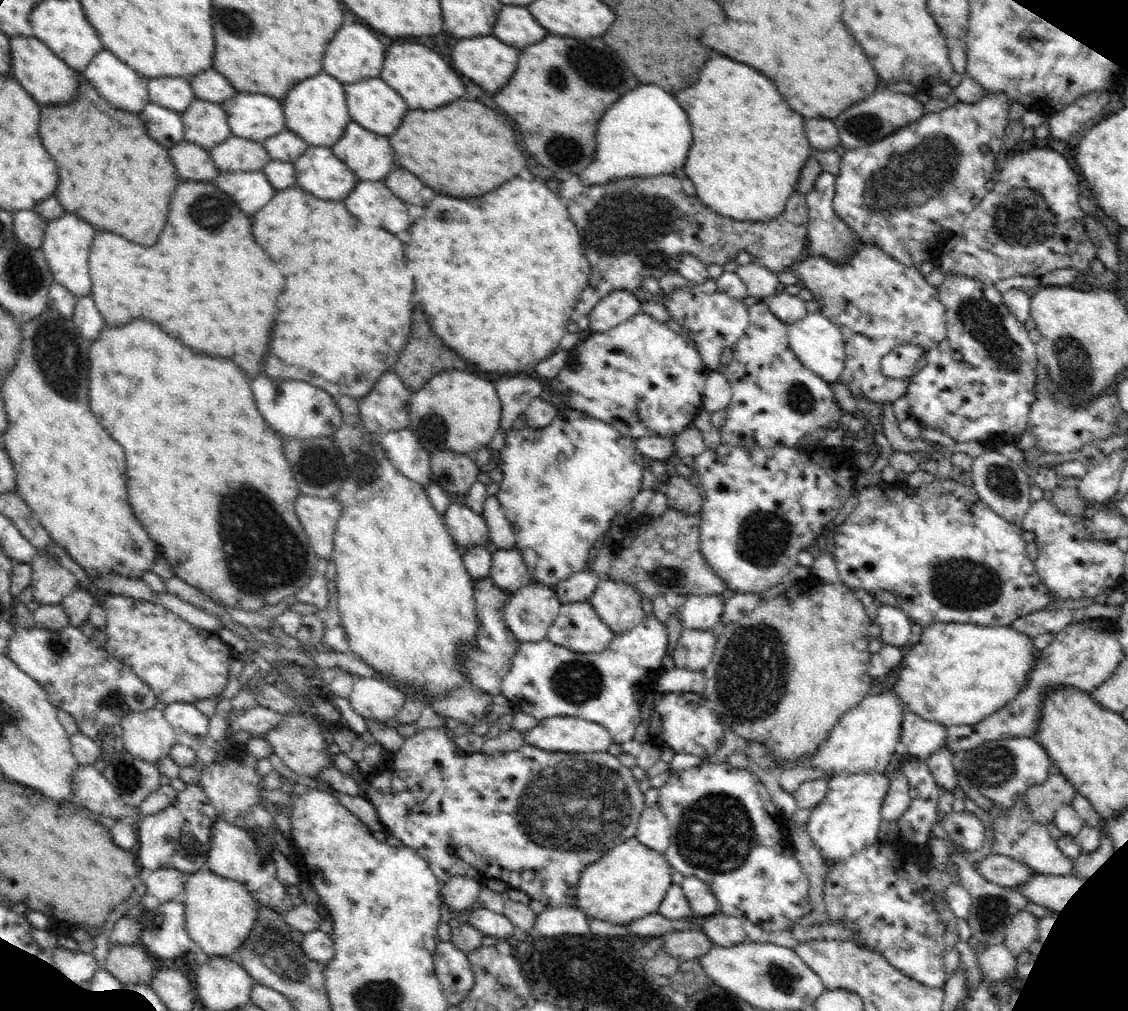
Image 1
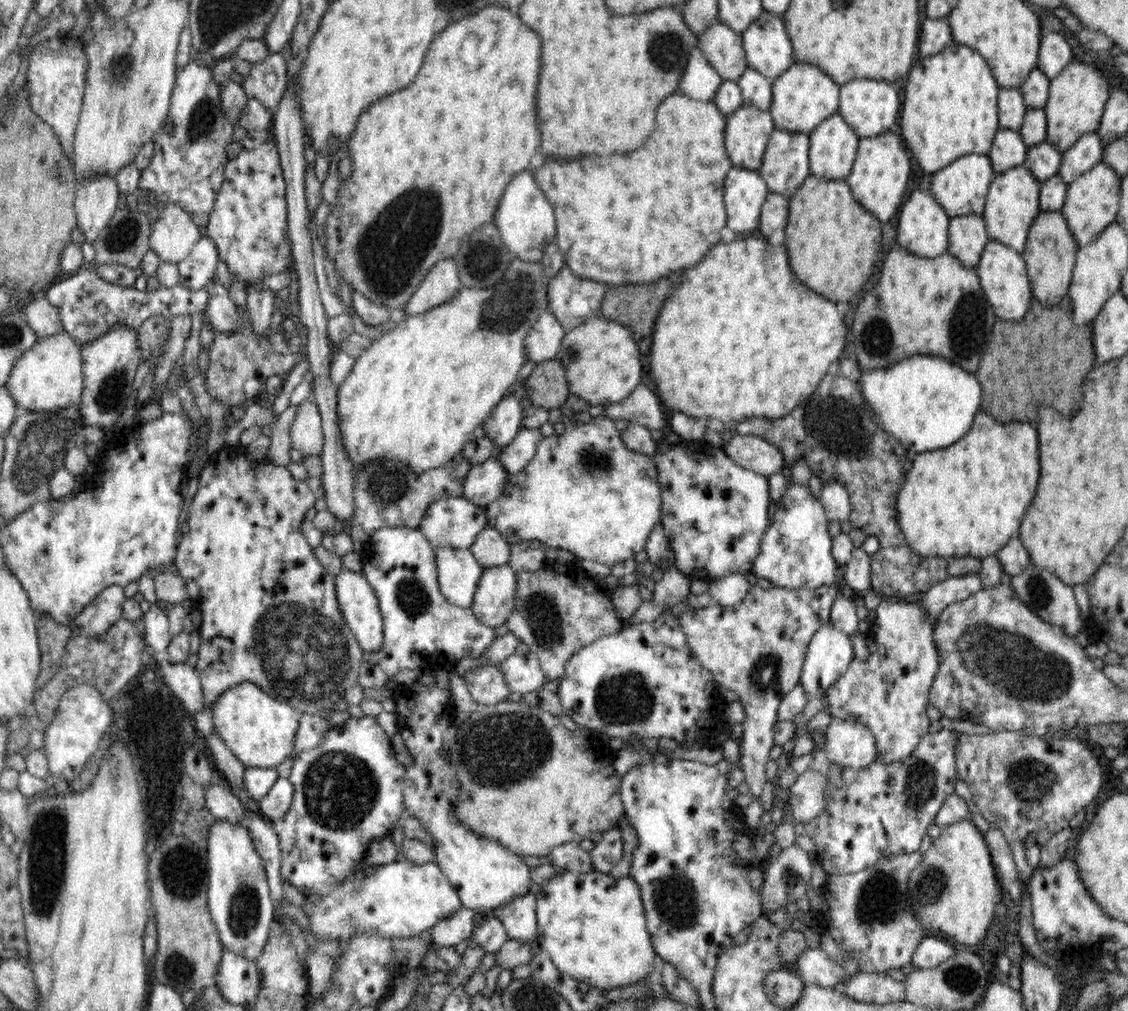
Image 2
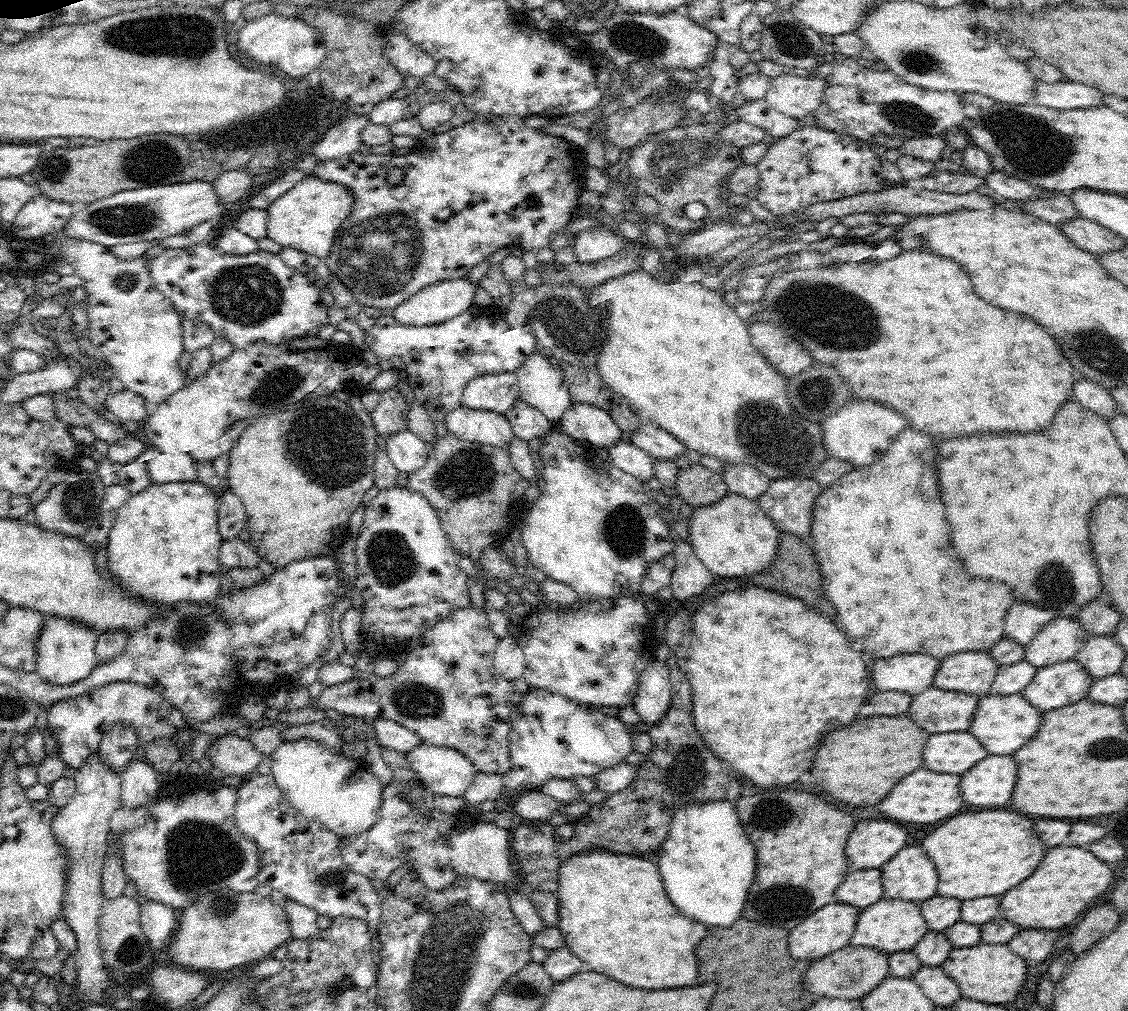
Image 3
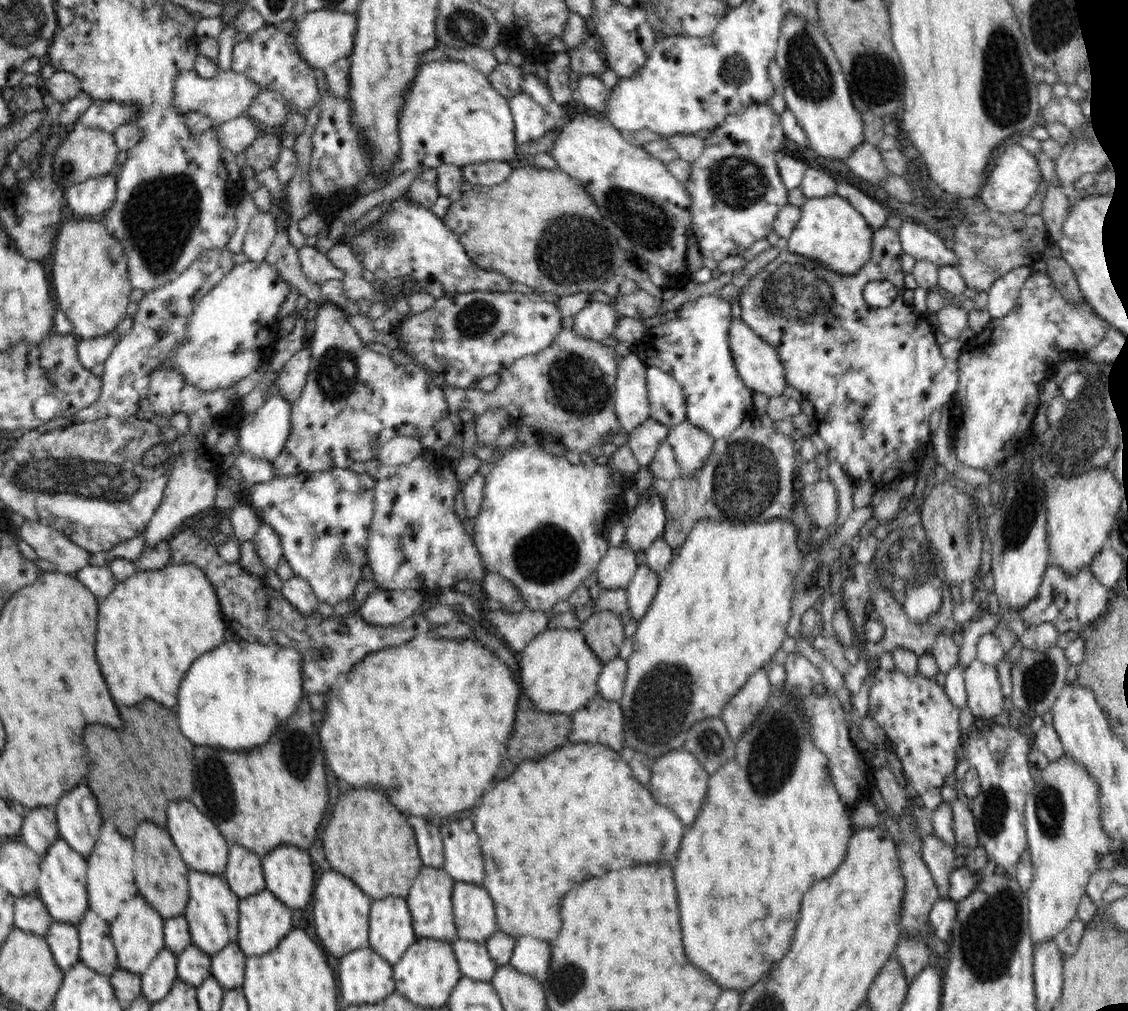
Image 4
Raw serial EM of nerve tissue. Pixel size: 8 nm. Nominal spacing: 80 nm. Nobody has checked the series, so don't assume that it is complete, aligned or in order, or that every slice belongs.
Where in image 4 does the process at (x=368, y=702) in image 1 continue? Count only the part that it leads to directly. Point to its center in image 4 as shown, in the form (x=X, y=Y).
(x=820, y=500)

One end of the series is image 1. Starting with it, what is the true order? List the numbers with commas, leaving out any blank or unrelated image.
1, 2, 3, 4

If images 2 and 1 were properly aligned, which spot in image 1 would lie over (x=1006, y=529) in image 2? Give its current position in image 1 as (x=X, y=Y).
(x=787, y=123)

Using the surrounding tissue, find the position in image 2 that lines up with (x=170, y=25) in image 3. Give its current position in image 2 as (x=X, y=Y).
(x=38, y=836)

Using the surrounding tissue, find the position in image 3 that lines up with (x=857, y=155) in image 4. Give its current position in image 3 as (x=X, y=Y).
(x=234, y=183)

